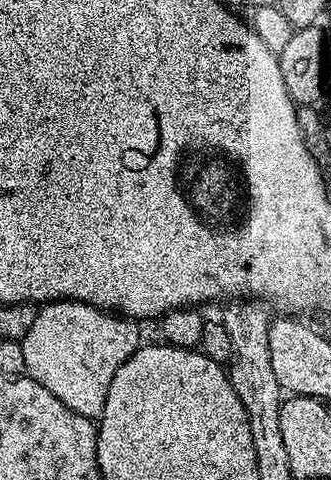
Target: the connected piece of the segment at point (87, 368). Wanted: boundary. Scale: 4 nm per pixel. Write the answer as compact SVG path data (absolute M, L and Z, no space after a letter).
M46 302L35 316L35 325L21 341L25 374L33 378L51 396L63 400L71 412L100 419L107 404L107 391L115 372L142 345L138 323L124 316L82 302Z

